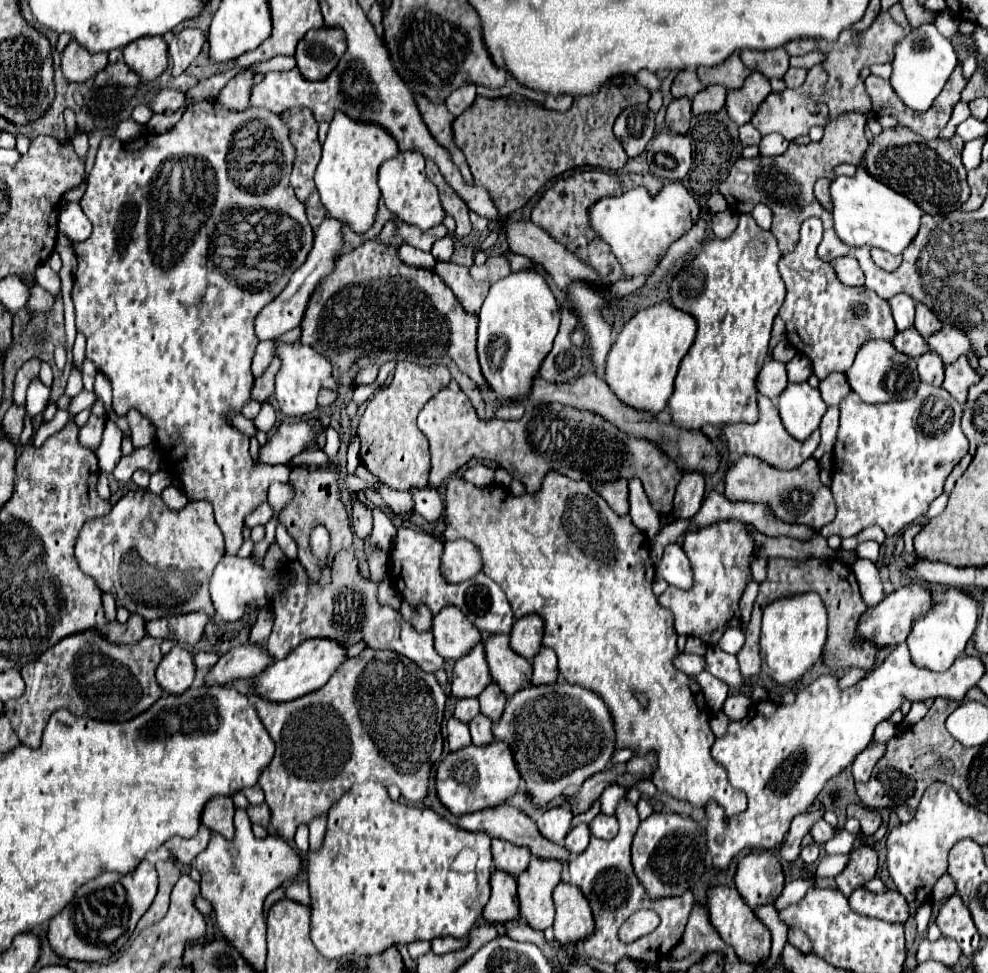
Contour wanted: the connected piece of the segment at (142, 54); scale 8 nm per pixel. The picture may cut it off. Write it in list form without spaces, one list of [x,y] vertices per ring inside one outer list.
[[[162,36],[138,38],[124,48],[124,62],[142,82],[156,80],[168,66],[168,42]]]

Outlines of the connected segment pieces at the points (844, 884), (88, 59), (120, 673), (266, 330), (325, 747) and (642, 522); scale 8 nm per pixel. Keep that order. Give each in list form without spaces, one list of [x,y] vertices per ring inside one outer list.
[[[858,848],[850,858],[844,872],[836,876],[836,886],[844,896],[850,896],[856,888],[864,886],[876,876],[878,854],[872,848]]]
[[[70,42],[62,52],[62,74],[68,82],[82,84],[94,78],[108,64],[108,54],[90,54],[78,42]]]
[[[96,630],[66,636],[38,660],[34,660],[34,664],[20,670],[26,682],[26,692],[22,698],[6,702],[4,714],[18,734],[20,744],[28,748],[38,748],[46,720],[58,708],[66,708],[76,716],[96,720],[130,720],[150,708],[162,694],[160,684],[150,680],[150,672],[156,670],[160,660],[160,642],[150,636],[138,644],[110,642]]]
[[[324,218],[320,228],[316,230],[314,234],[314,246],[306,258],[306,262],[292,274],[286,290],[274,298],[274,302],[270,302],[258,316],[256,316],[256,336],[260,340],[274,340],[278,336],[282,336],[284,332],[296,328],[304,314],[306,314],[306,306],[310,302],[310,296],[312,292],[316,290],[316,286],[320,284],[320,280],[328,278],[332,272],[334,272],[334,264],[340,256],[340,250],[344,246],[344,236],[342,236],[342,222],[336,220],[336,218]]]
[[[364,648],[358,656],[348,658],[338,672],[316,692],[304,694],[290,702],[270,702],[256,694],[254,680],[246,680],[246,694],[254,704],[262,724],[276,742],[276,756],[260,774],[260,788],[266,794],[266,804],[272,810],[272,828],[286,842],[294,840],[300,824],[310,824],[318,816],[326,816],[338,798],[354,782],[374,780],[384,786],[396,784],[410,804],[418,804],[428,794],[430,768],[442,756],[442,718],[446,694],[434,674],[424,672],[406,656],[394,650]]]
[[[630,478],[628,480],[628,488],[630,488],[630,516],[634,520],[634,524],[648,536],[652,538],[660,528],[660,516],[658,512],[652,510],[648,496],[642,488],[642,482],[638,478]]]

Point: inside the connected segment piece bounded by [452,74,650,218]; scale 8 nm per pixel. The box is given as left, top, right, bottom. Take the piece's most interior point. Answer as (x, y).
(514, 146)

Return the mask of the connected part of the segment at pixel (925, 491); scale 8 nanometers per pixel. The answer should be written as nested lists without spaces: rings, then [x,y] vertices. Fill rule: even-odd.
[[[924,382],[914,400],[868,404],[854,392],[842,400],[832,468],[832,494],[838,514],[820,534],[824,538],[832,534],[846,538],[878,524],[888,536],[894,536],[922,518],[930,502],[942,494],[952,468],[968,454],[960,420],[962,406],[950,392]]]

